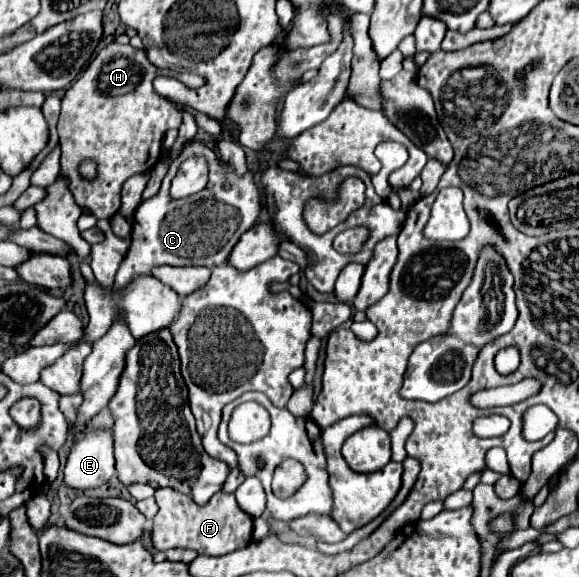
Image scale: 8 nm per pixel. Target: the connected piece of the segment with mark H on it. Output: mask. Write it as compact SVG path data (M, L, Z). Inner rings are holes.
M111 42L99 50L61 100L61 116L57 122L61 172L71 180L69 190L73 192L75 202L99 220L109 220L119 210L123 182L133 174L151 170L161 158L163 134L171 128L178 129L181 124L181 110L171 100L155 94L151 86L157 74L175 76L189 88L205 84L201 76L191 72L159 70L149 62L143 50ZM85 160L95 160L97 164L97 176L93 180L83 180L79 172L81 162Z

